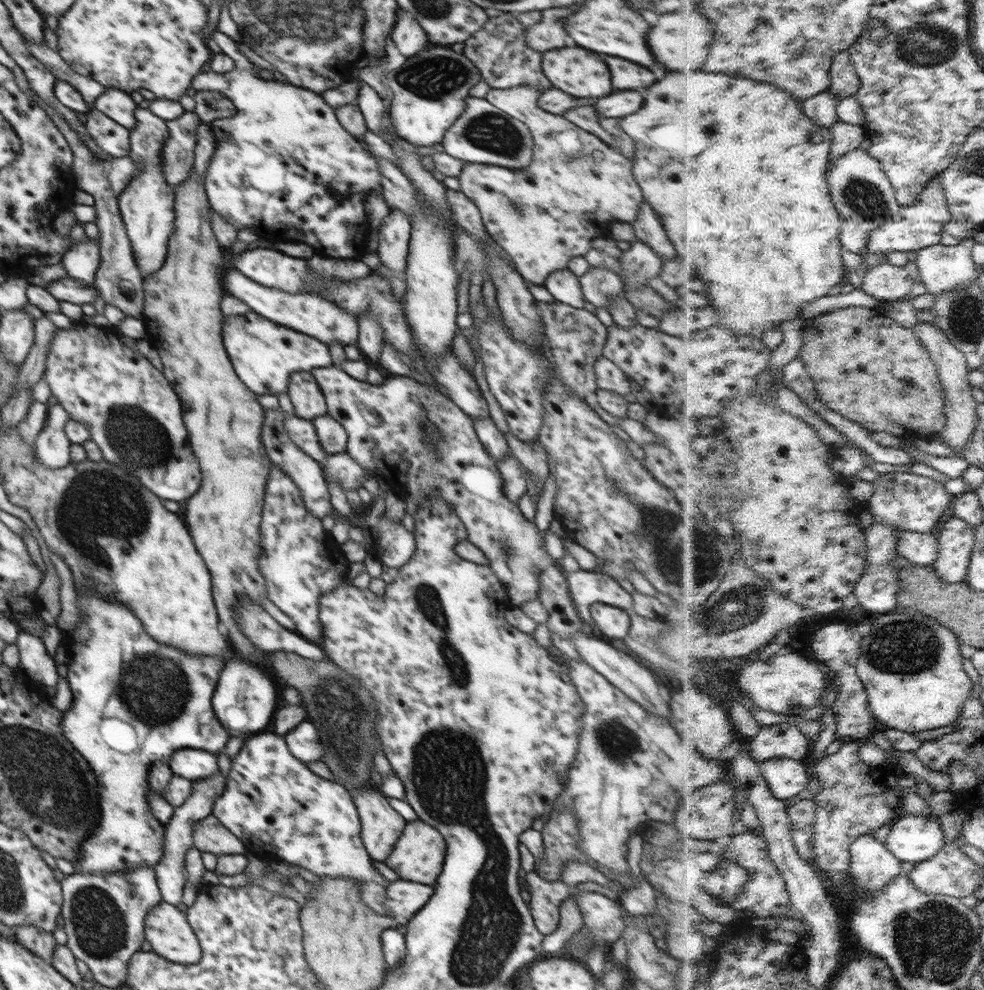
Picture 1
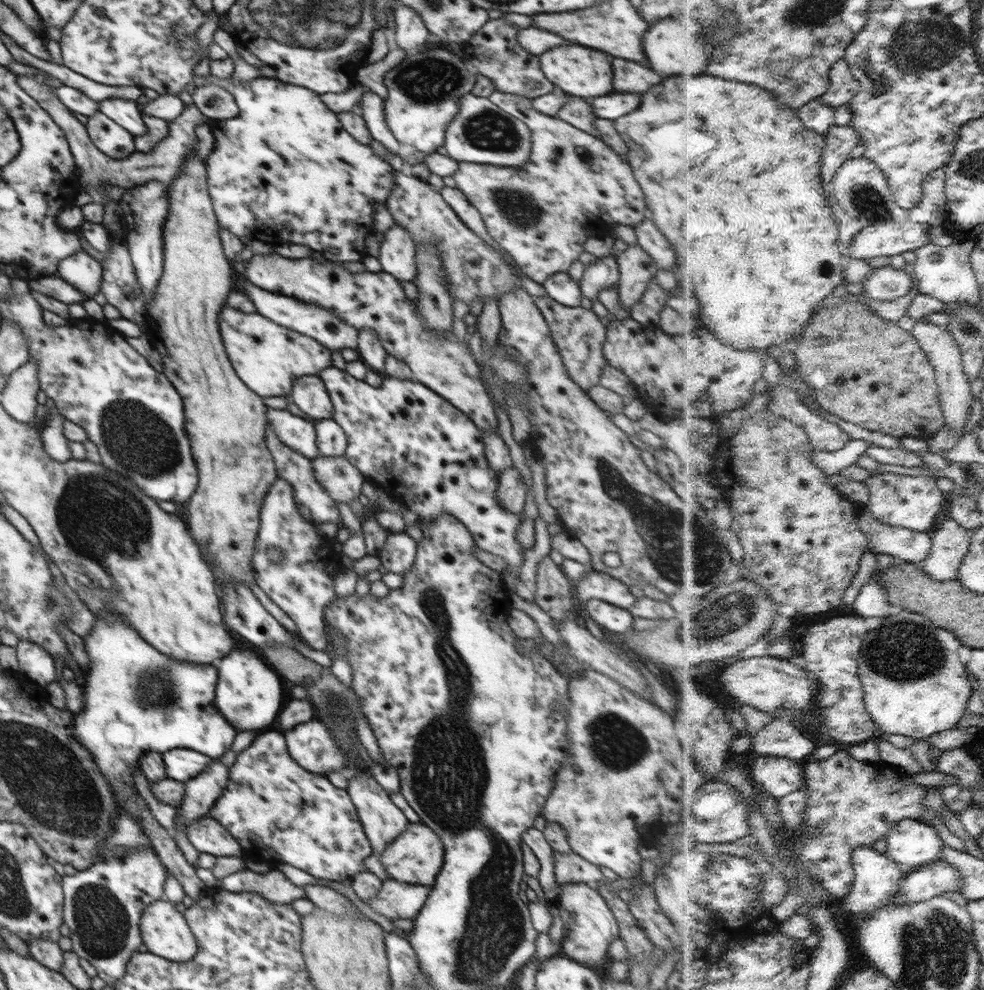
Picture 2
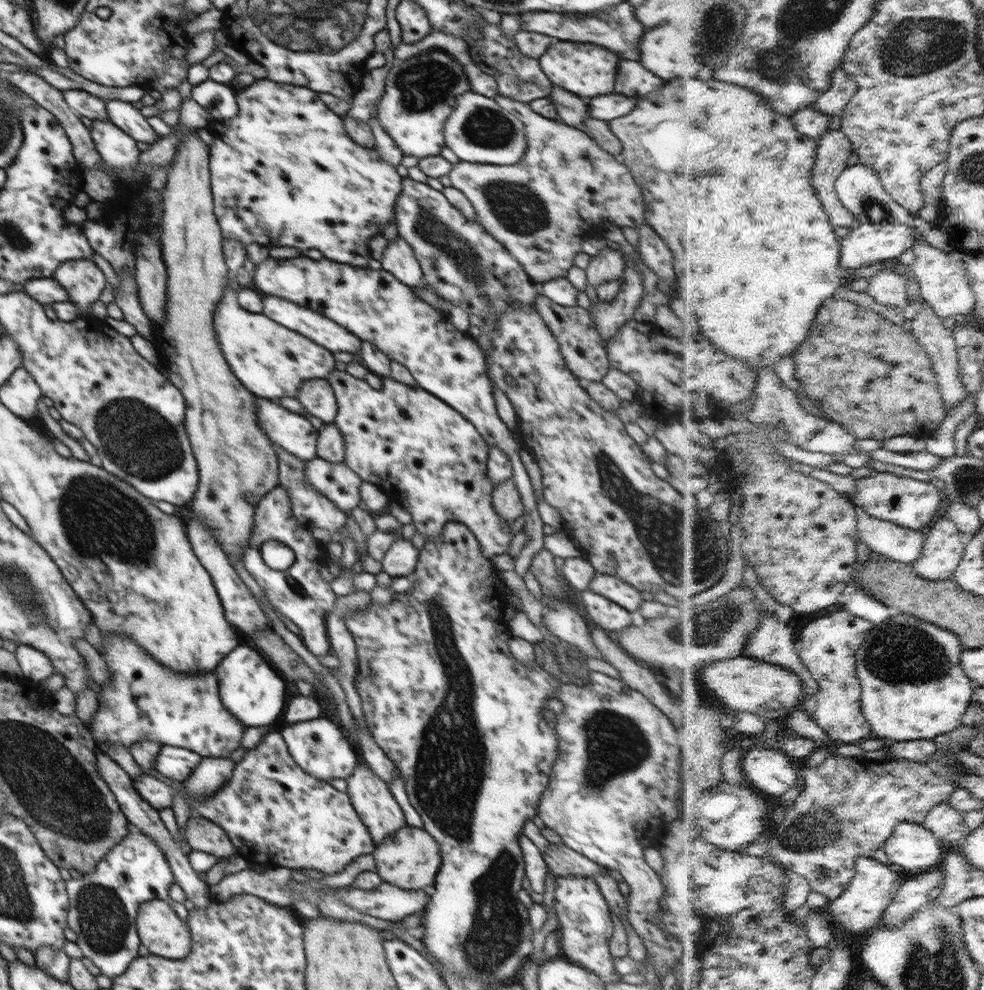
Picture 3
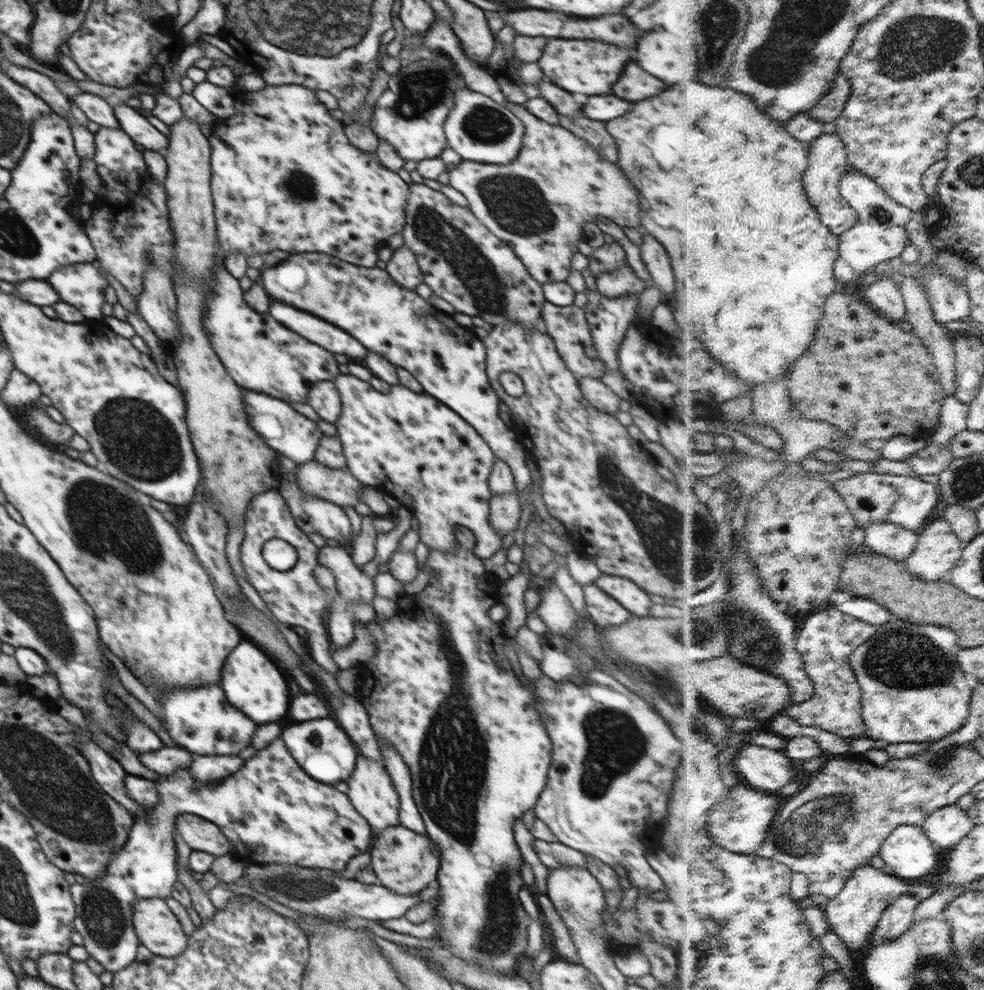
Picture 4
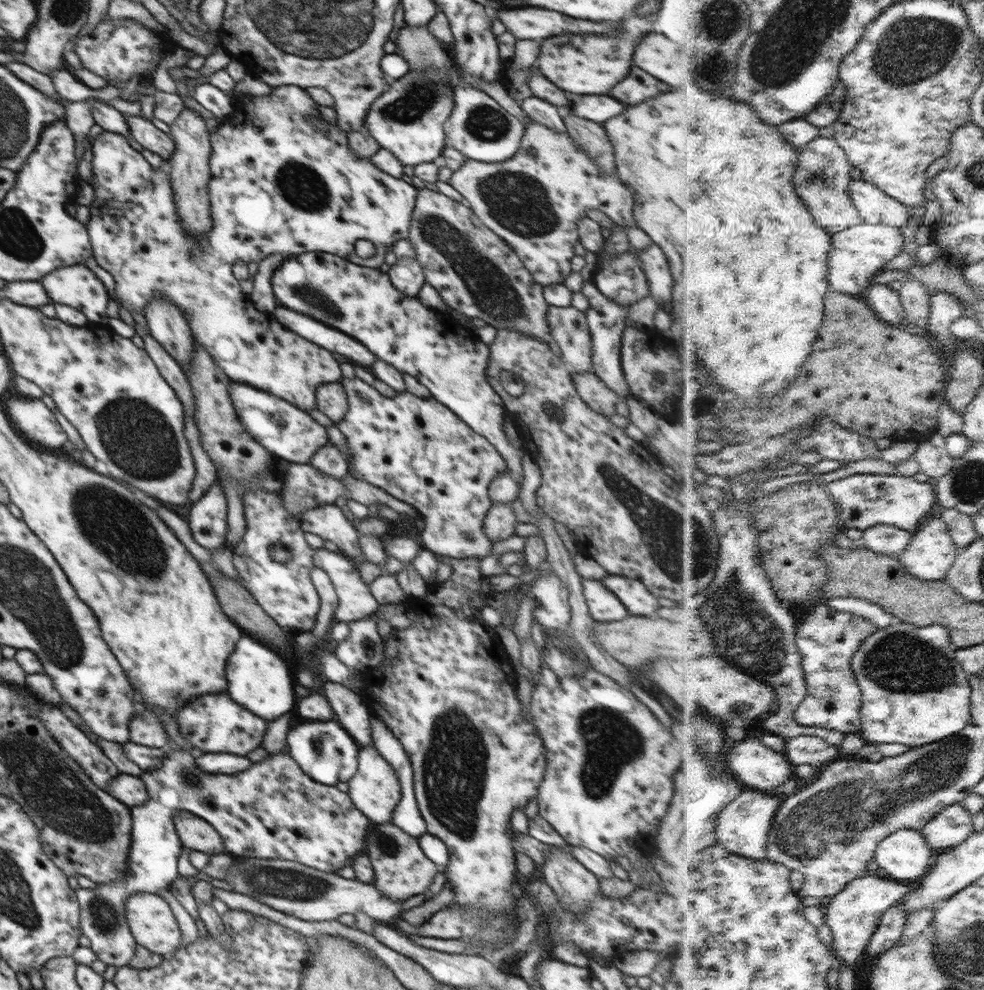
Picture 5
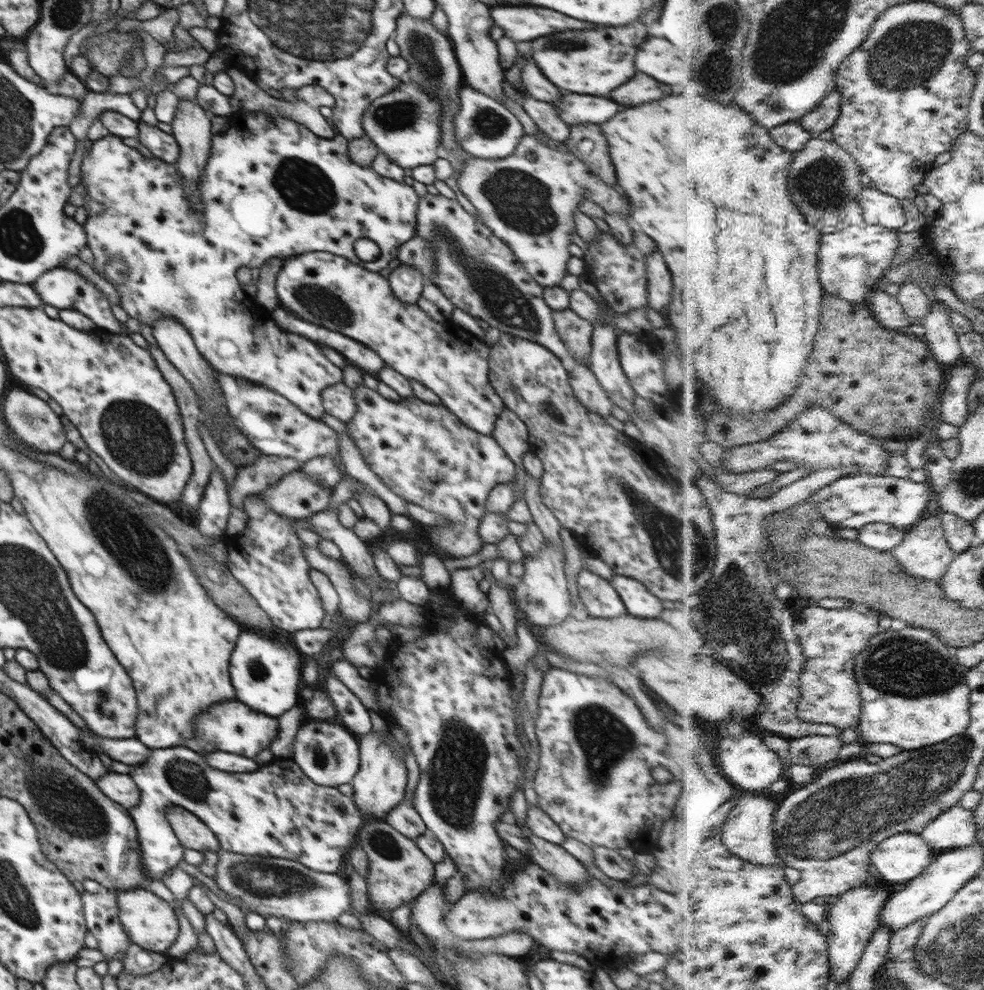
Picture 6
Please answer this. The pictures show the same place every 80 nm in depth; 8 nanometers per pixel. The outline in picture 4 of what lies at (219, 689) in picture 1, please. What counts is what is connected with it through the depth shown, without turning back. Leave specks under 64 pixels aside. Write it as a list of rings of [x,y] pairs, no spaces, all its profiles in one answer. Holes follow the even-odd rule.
[[[242,640],[233,648],[223,666],[220,686],[232,706],[259,725],[286,718],[292,696],[288,691],[288,683],[284,680],[286,673],[271,656],[254,644]]]

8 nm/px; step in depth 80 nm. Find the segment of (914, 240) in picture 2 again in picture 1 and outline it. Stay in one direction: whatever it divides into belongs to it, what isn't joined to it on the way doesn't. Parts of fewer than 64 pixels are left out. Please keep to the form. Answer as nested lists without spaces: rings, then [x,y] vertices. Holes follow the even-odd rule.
[[[906,218],[902,220],[902,222],[888,221],[887,223],[880,225],[880,228],[872,231],[867,250],[869,250],[870,253],[877,251],[877,253],[883,254],[894,252],[895,250],[900,250],[906,253],[918,253],[923,248],[940,244],[945,223],[946,222],[924,221]]]

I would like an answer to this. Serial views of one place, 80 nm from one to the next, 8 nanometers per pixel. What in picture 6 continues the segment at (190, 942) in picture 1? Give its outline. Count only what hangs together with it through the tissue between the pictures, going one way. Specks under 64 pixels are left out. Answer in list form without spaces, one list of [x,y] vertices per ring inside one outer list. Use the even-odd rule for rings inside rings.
[[[137,888],[117,894],[118,918],[129,940],[146,950],[165,954],[179,935],[179,920],[174,908],[156,893]]]

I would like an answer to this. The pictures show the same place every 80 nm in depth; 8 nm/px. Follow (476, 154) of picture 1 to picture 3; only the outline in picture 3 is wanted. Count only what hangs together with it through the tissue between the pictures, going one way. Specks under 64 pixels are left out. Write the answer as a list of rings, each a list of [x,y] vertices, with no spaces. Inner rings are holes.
[[[471,90],[456,98],[456,106],[444,123],[445,146],[460,161],[485,165],[513,165],[525,153],[527,142],[524,125],[504,110],[494,99],[473,93]]]

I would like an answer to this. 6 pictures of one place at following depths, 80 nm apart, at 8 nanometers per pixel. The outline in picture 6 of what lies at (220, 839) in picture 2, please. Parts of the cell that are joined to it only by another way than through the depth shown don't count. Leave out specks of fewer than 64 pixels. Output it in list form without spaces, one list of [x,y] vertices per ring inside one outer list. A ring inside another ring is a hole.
[[[171,806],[166,811],[166,819],[184,848],[198,852],[217,852],[221,848],[216,835],[194,814],[178,806]]]

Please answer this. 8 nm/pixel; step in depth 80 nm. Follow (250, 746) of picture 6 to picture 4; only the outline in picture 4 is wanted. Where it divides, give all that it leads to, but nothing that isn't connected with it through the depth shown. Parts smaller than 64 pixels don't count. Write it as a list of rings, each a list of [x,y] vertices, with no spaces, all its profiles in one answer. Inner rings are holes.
[[[218,685],[194,690],[174,690],[170,694],[166,694],[165,688],[161,692],[154,692],[154,697],[166,717],[166,724],[162,724],[168,730],[170,738],[180,744],[180,748],[196,756],[238,755],[241,750],[250,746],[252,732],[256,732],[259,725],[232,706],[227,701],[224,690],[221,686],[218,688]]]

